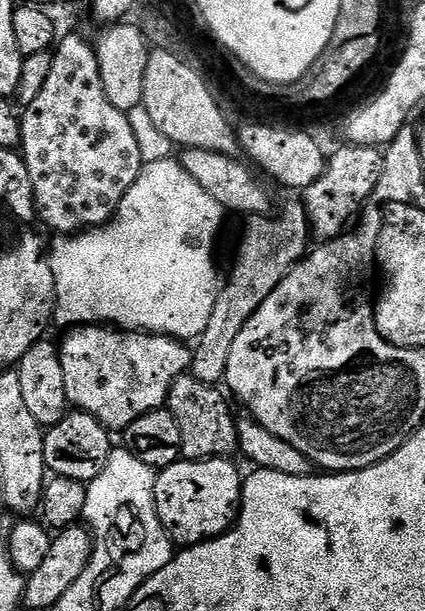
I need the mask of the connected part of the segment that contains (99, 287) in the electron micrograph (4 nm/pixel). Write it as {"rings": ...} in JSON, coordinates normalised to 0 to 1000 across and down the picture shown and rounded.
{"rings":[[[400,259],[384,265],[355,265],[334,273],[327,291],[308,304],[308,311],[299,311],[299,318],[289,324],[289,331],[280,331],[280,344],[266,352],[261,360],[254,360],[238,373],[214,373],[198,380],[179,383],[144,383],[132,388],[134,393],[113,408],[115,434],[120,435],[120,448],[129,448],[129,501],[125,502],[127,525],[139,532],[146,530],[146,538],[169,540],[193,534],[273,534],[287,540],[306,543],[365,543],[372,550],[402,550],[409,556],[428,560],[461,558],[478,547],[478,540],[487,540],[487,525],[496,522],[496,507],[506,507],[506,494],[511,493],[511,480],[515,476],[515,452],[511,458],[511,439],[501,434],[501,398],[511,393],[511,378],[520,373],[520,354],[525,355],[525,342],[515,331],[506,331],[506,324],[496,324],[496,318],[487,318],[487,311],[478,311],[478,304],[468,304],[468,298],[459,298],[459,291],[449,291],[449,285],[440,285],[440,278],[431,278],[424,260]]]}

